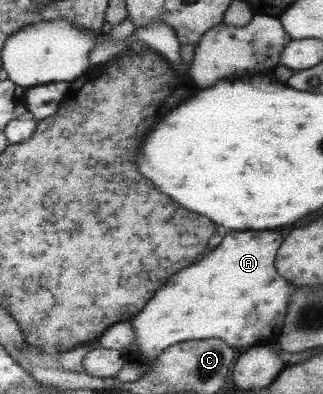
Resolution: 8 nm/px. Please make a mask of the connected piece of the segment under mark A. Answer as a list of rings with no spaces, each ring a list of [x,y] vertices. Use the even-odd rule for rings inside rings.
[[[230,231],[200,263],[171,275],[140,315],[130,319],[140,361],[154,363],[167,348],[181,342],[216,338],[230,347],[252,345],[280,333],[292,285],[274,271],[274,255],[282,241],[278,233]]]

